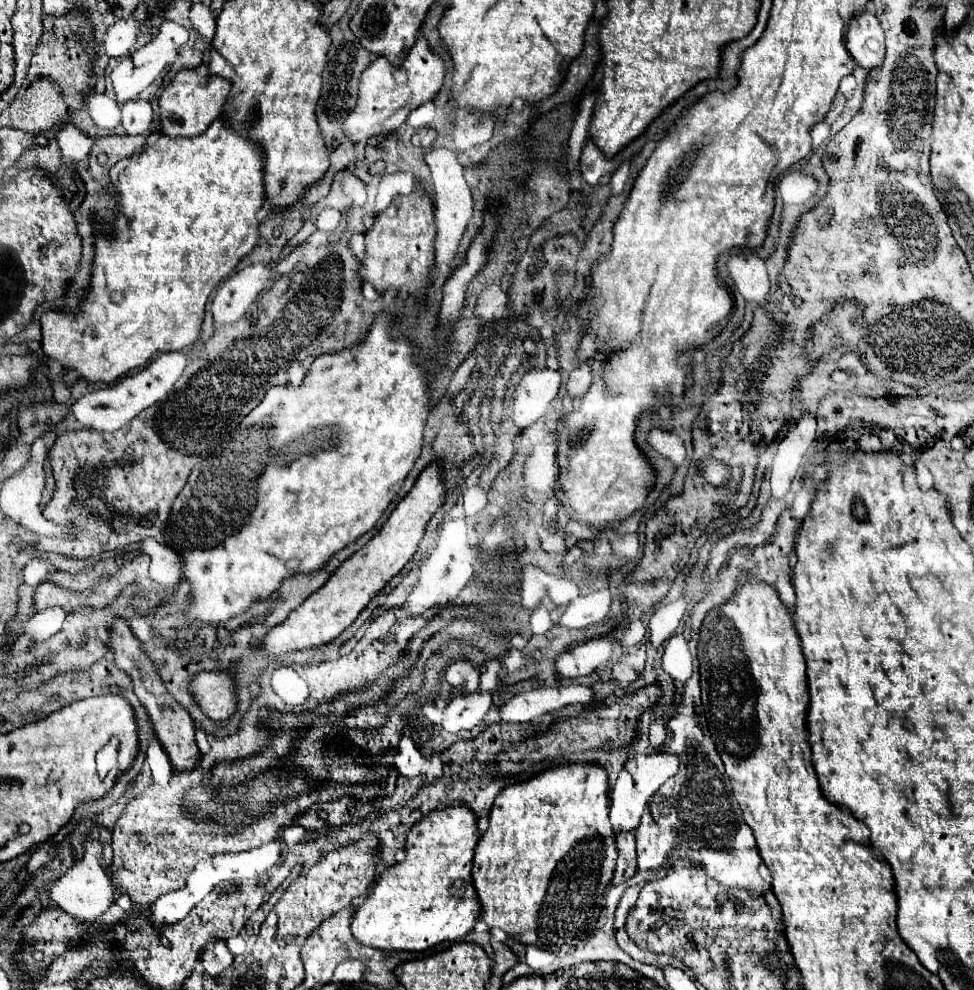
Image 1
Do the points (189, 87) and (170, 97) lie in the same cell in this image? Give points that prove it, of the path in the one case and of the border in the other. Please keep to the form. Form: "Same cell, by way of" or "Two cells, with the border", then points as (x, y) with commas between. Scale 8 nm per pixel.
Same cell, by way of (174, 89)

